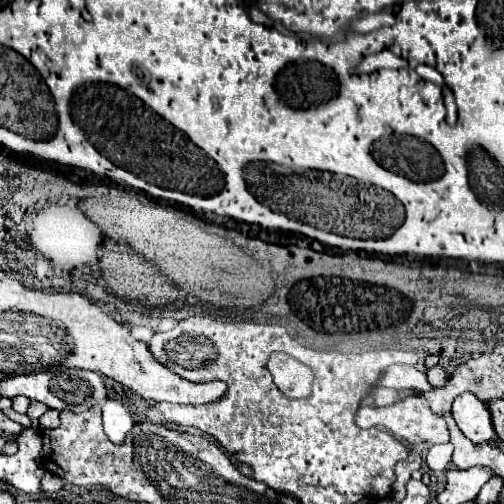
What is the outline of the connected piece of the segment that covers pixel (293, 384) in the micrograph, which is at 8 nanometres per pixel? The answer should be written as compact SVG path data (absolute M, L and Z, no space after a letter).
M275 352L275 354L271 354L271 358L267 362L267 368L273 376L275 386L287 398L307 398L307 396L311 396L315 374L303 362L295 360L289 354Z

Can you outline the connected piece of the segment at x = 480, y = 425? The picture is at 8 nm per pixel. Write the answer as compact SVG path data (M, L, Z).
M461 394L453 402L453 418L461 432L475 444L495 438L487 404L473 394Z

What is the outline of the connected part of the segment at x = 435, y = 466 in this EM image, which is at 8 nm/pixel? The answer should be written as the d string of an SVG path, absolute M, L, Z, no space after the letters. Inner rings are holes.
M435 444L431 446L431 450L427 452L427 466L435 472L447 470L449 462L451 462L451 454L453 454L453 444Z

